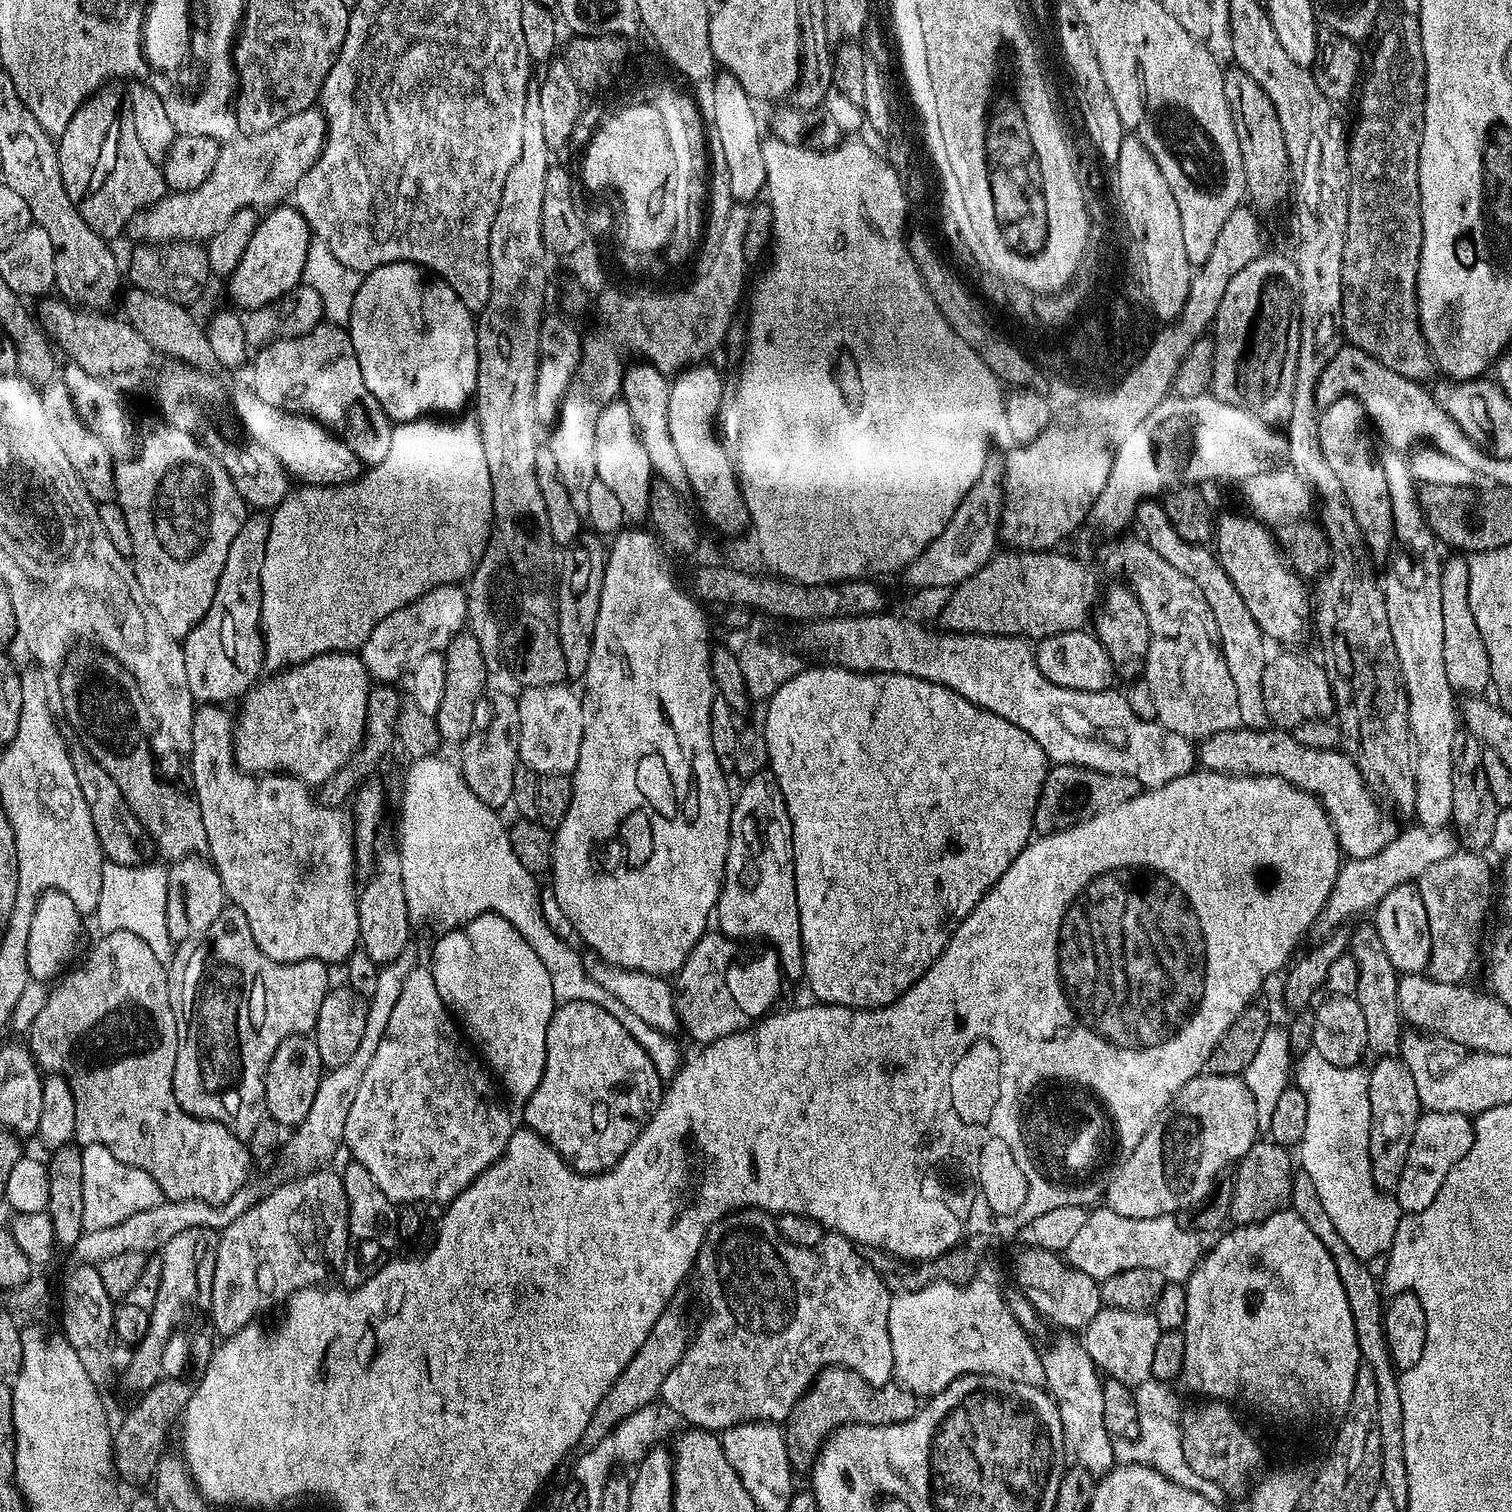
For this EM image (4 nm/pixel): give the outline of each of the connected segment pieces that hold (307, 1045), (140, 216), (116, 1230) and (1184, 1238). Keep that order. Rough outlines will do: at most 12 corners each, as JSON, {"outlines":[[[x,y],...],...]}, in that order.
{"outlines":[[[311,1035],[287,1036],[264,1075],[267,1115],[298,1126],[324,1063]],[[353,72],[320,107],[219,147],[198,187],[137,213],[152,242],[205,243],[279,205],[356,115]],[[161,1202],[118,1226],[83,1232],[70,1247],[76,1264],[118,1254],[159,1253],[190,1227],[222,1230],[248,1208]],[[1089,1211],[1065,1260],[1098,1282],[1150,1269],[1185,1283],[1200,1239],[1173,1215]]]}

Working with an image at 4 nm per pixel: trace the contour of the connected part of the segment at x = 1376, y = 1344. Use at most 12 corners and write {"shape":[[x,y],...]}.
{"shape":[[1302,1170],[1291,1211],[1326,1246],[1363,1363],[1378,1386],[1382,1487],[1408,1502],[1398,1369],[1384,1333],[1385,1301],[1369,1266],[1334,1230]]}

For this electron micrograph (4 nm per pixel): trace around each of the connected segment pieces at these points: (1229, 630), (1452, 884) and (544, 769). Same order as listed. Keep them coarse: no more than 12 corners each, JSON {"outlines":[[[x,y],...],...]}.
{"outlines":[[[1142,500],[1146,543],[1208,605],[1234,678],[1241,725],[1267,729],[1266,637],[1211,547]],[[1458,850],[1418,881],[1427,975],[1467,981],[1492,904],[1492,868]],[[519,693],[520,763],[567,776],[582,750],[580,696]]]}

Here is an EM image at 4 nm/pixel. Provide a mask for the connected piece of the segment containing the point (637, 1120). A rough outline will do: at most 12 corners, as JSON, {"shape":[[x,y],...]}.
{"shape":[[566,1002],[523,1123],[615,1166],[666,1091],[608,1008]]}

